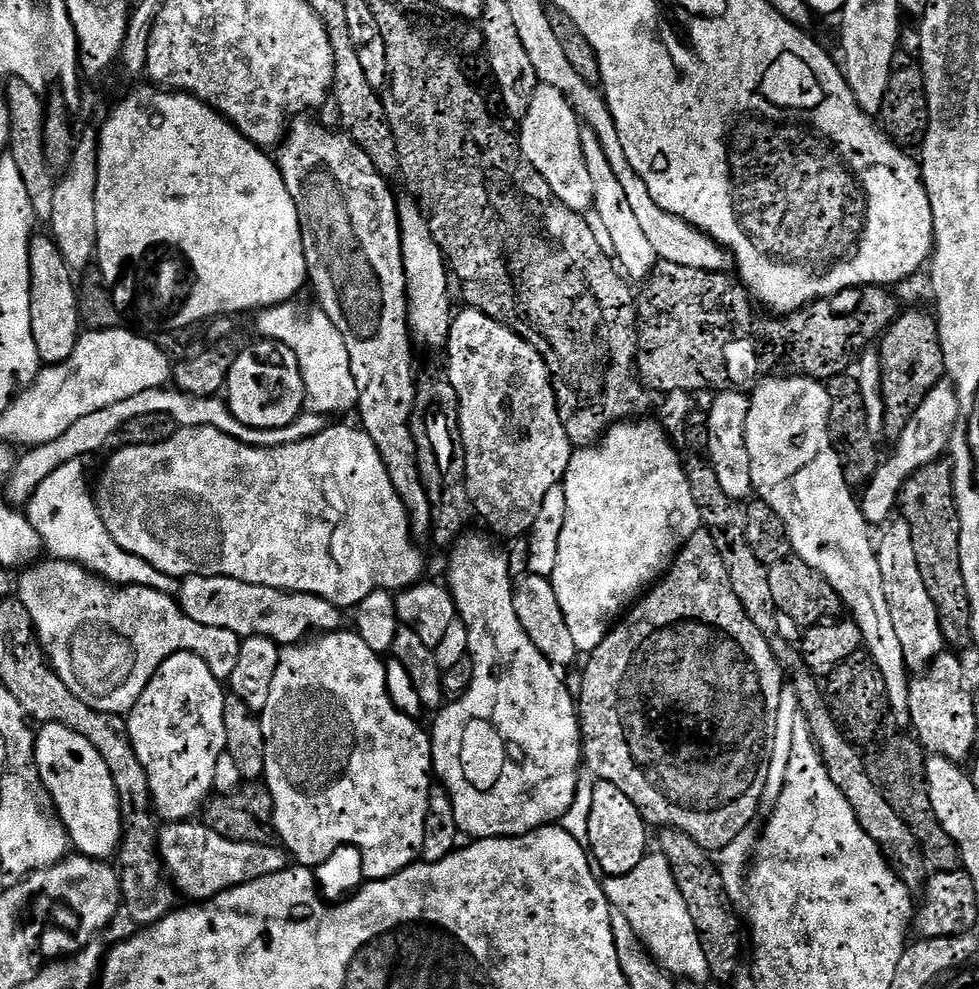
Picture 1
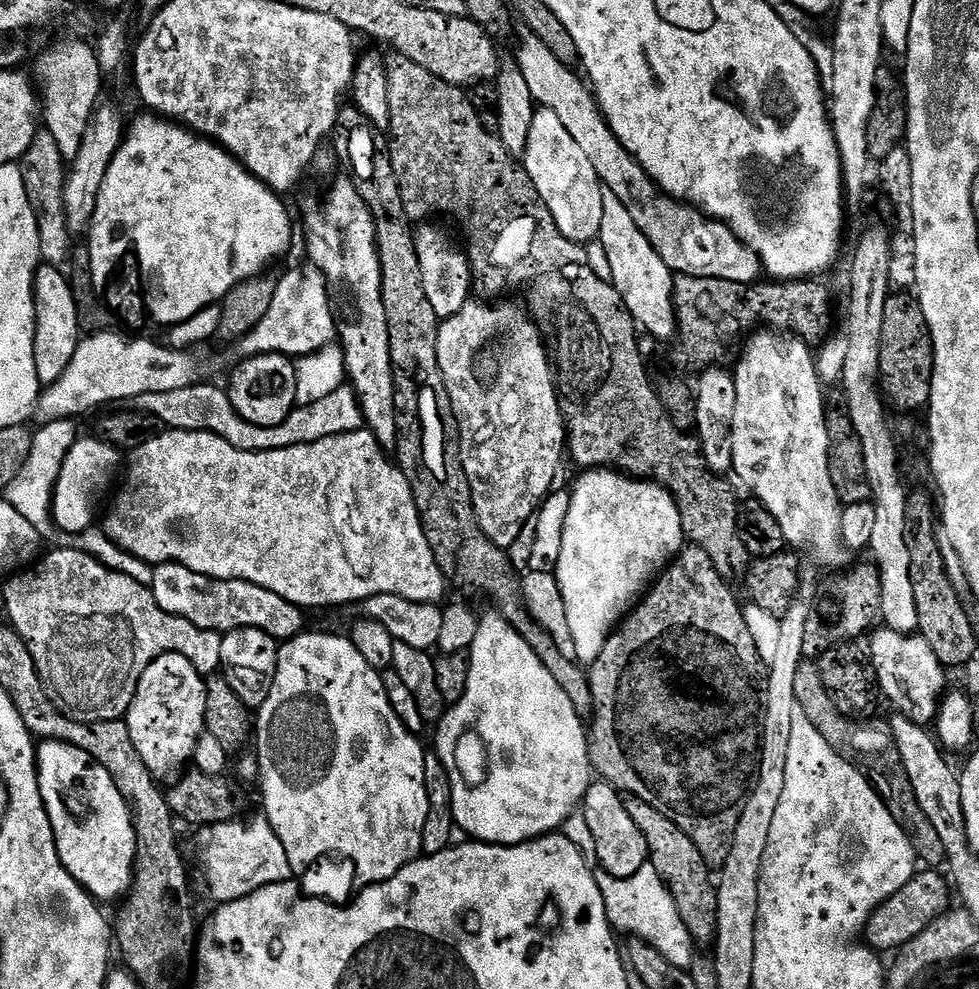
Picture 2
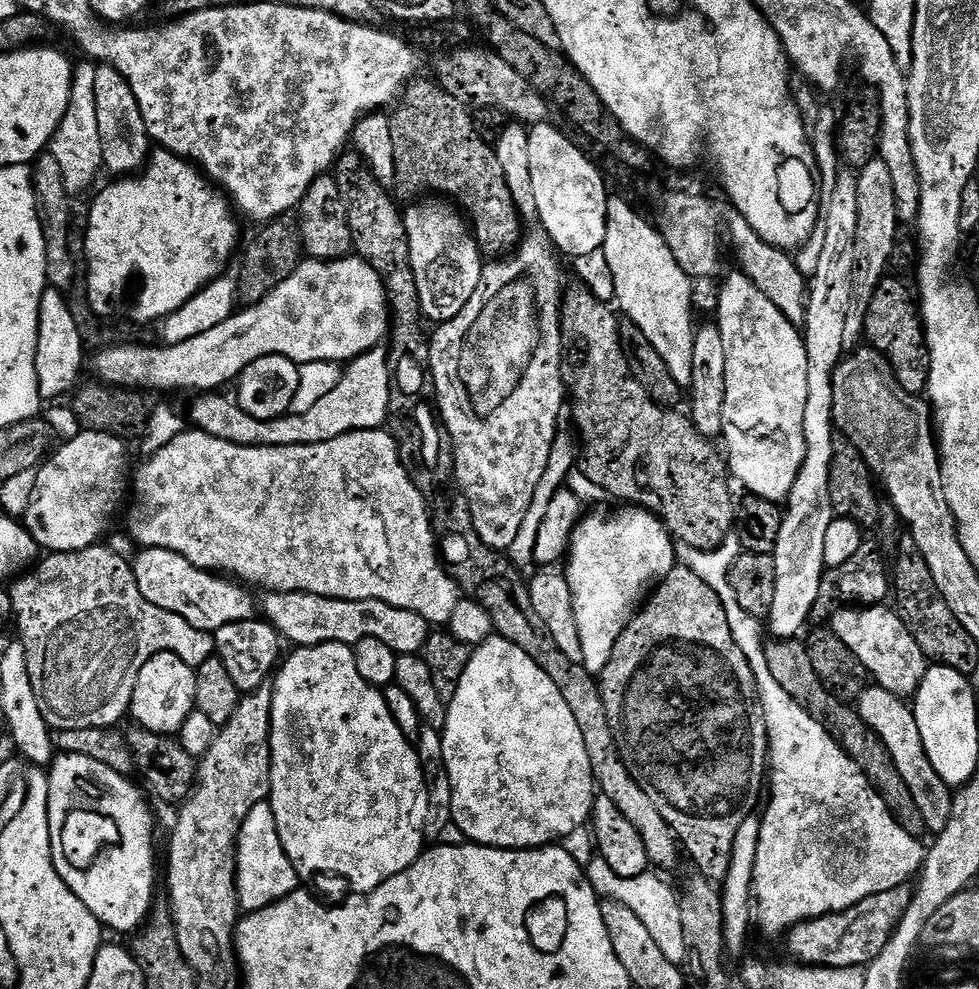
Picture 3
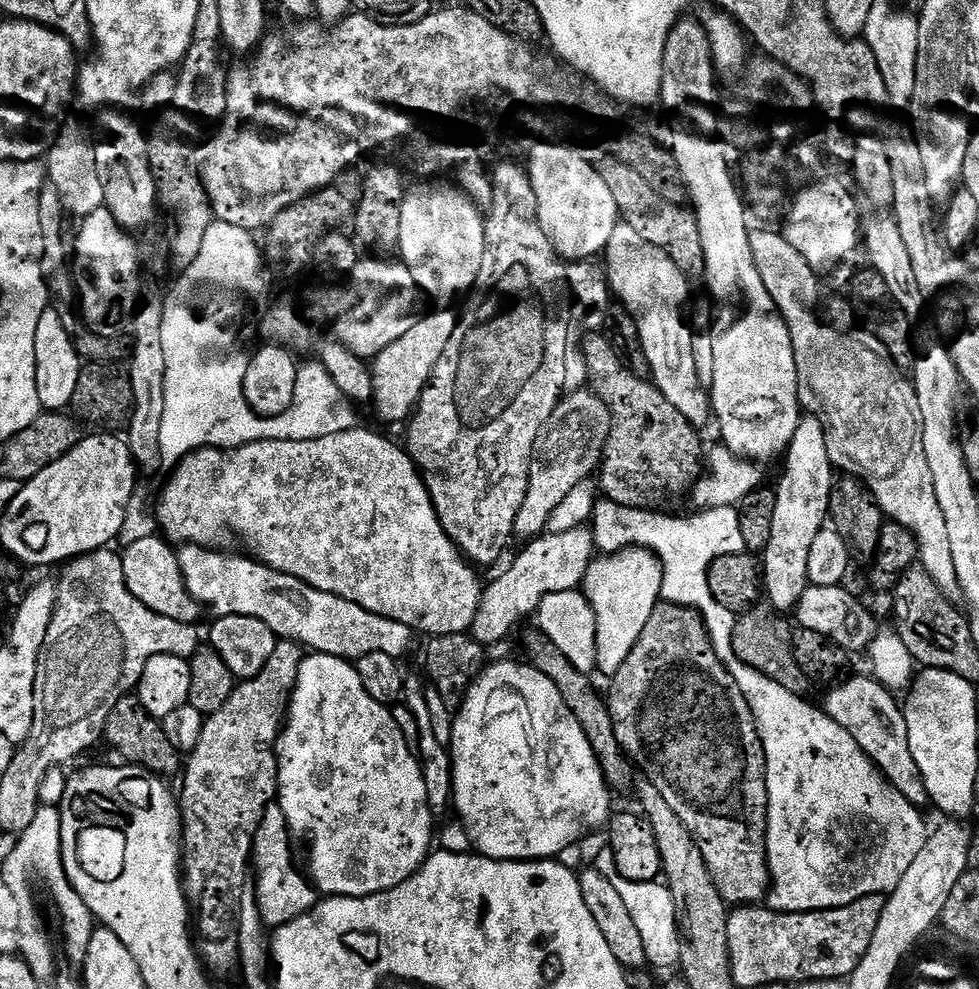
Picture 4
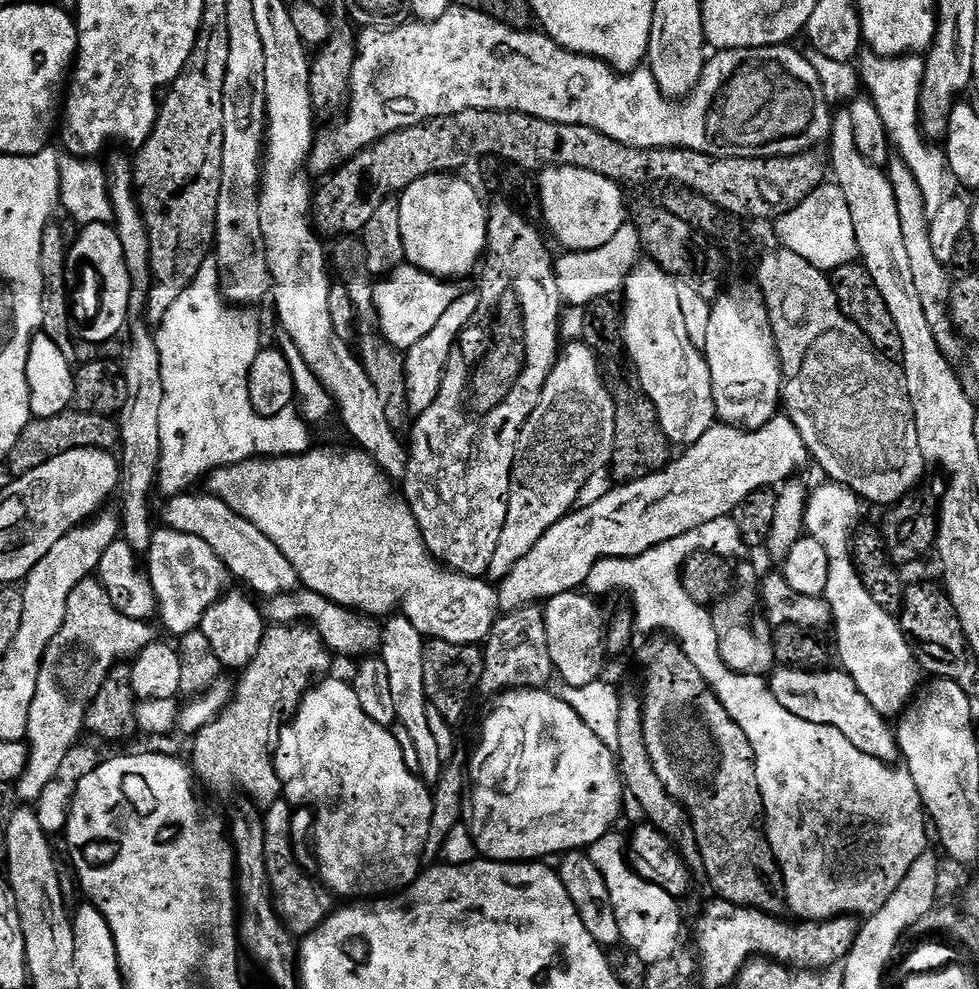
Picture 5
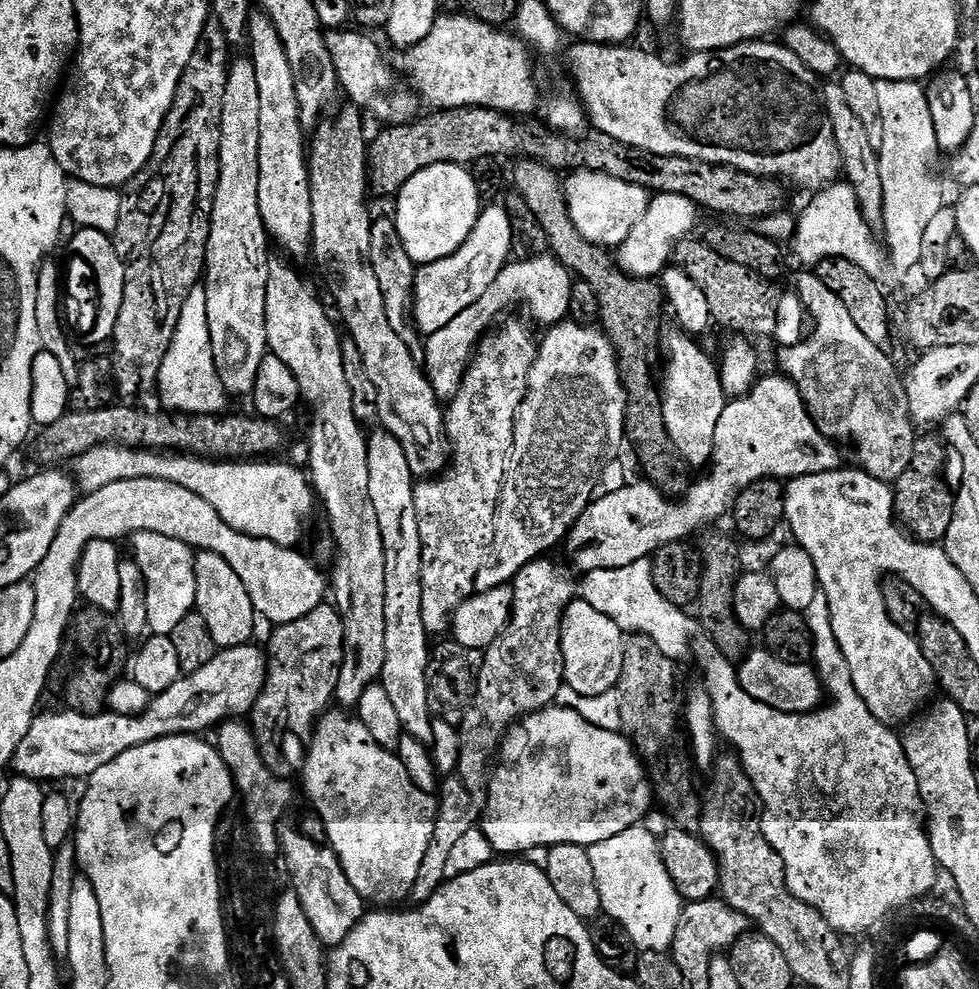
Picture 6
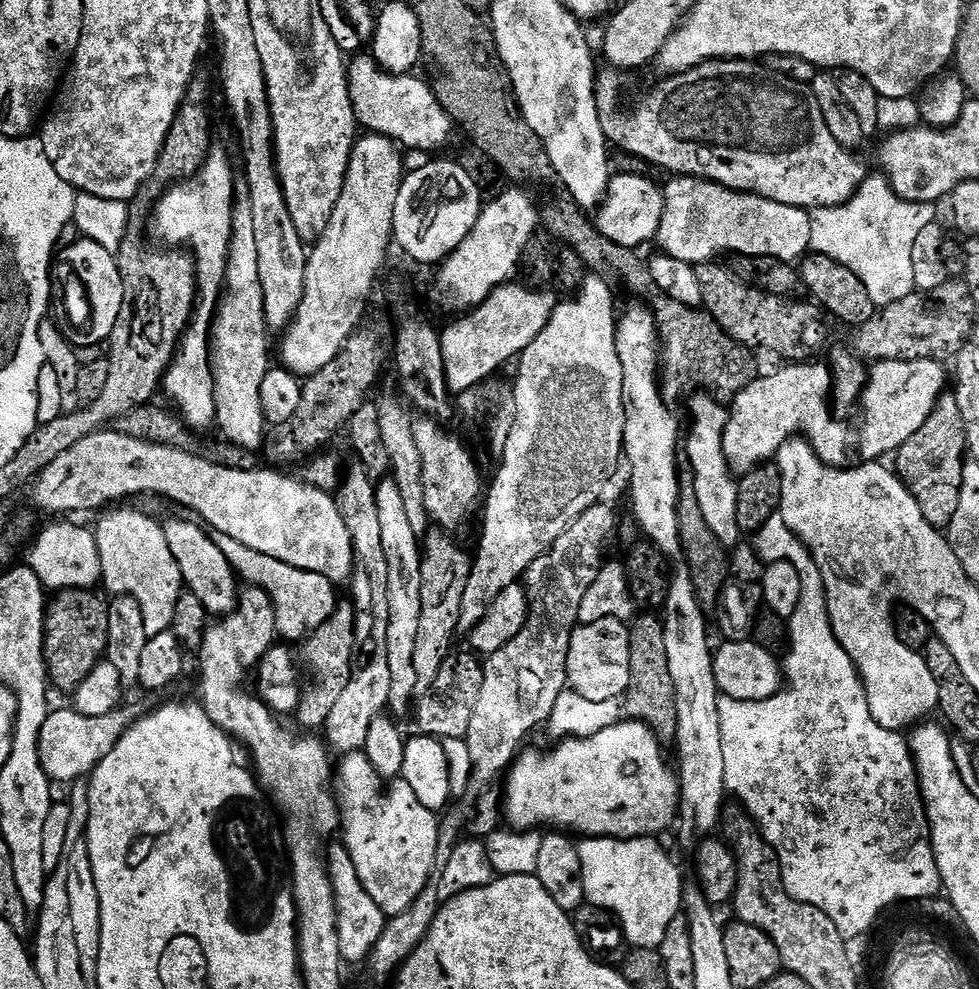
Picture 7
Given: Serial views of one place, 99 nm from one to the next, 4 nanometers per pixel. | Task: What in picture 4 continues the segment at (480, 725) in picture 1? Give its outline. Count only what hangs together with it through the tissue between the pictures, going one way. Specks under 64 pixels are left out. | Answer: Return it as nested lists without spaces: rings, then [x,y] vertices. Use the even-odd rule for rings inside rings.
[[[500,660],[497,664],[489,663],[470,686],[463,706],[455,713],[452,721],[451,803],[454,805],[454,810],[456,808],[459,822],[464,825],[465,832],[469,835],[471,847],[479,855],[489,856],[491,860],[547,860],[559,857],[560,852],[566,850],[566,846],[578,844],[585,836],[603,829],[614,812],[613,793],[608,783],[604,781],[600,763],[590,742],[586,742],[586,734],[582,734],[582,726],[578,726],[578,718],[574,718],[570,706],[562,702],[562,694],[558,694],[558,686],[554,686],[554,682],[550,682],[550,678],[546,678],[546,674],[532,667],[531,663],[523,663],[519,664],[516,660]]]

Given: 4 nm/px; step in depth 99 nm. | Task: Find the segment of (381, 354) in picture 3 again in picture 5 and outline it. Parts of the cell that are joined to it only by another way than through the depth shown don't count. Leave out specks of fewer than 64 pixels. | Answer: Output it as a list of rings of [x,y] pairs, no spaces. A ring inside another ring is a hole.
[[[461,291],[456,297],[454,306],[442,314],[438,326],[422,338],[414,347],[407,349],[404,356],[404,373],[406,374],[406,390],[408,391],[408,411],[412,414],[419,414],[430,410],[438,398],[438,390],[442,390],[442,378],[448,365],[448,359],[452,353],[452,347],[460,339],[462,330],[467,328],[476,319],[476,313],[480,311],[480,297],[475,291]]]

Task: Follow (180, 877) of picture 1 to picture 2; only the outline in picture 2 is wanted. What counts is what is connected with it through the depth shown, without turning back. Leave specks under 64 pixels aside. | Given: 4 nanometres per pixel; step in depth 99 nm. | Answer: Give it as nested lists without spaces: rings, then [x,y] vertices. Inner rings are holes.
[[[257,814],[253,820],[240,823],[237,819],[228,820],[201,831],[204,832],[200,836],[204,843],[204,880],[217,905],[241,900],[262,886],[290,880],[294,876],[290,858],[286,858],[286,846],[278,842],[278,834],[274,834],[267,816]]]

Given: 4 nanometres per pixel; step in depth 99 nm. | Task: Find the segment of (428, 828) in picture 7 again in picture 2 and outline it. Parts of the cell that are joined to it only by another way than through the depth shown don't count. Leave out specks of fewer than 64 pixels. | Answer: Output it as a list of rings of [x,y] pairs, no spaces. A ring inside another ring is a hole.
[[[301,631],[290,640],[279,645],[277,654],[277,668],[273,678],[273,685],[266,697],[266,702],[254,716],[254,755],[260,764],[258,785],[264,791],[263,815],[268,817],[274,834],[278,834],[278,842],[286,846],[286,858],[290,858],[293,873],[303,874],[310,866],[310,861],[316,860],[320,852],[348,852],[356,864],[360,864],[360,876],[365,876],[373,884],[380,884],[388,880],[398,870],[402,870],[411,860],[421,855],[423,846],[423,826],[426,824],[431,804],[428,801],[426,782],[426,766],[424,757],[426,748],[420,745],[421,737],[412,732],[398,718],[393,710],[388,695],[384,689],[383,675],[358,654],[358,646],[354,646],[347,635],[331,636],[328,632]]]

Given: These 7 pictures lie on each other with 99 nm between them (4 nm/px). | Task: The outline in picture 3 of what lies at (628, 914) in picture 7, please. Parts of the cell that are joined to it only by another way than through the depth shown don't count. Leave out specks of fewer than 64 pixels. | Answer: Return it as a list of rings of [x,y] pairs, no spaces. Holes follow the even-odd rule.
[[[587,827],[573,830],[563,840],[562,847],[566,850],[566,854],[570,854],[570,858],[574,858],[574,862],[586,866],[588,881],[596,887],[596,891],[601,897],[622,902],[622,906],[630,906],[630,910],[634,910],[634,914],[638,914],[638,918],[642,918],[646,930],[650,930],[650,935],[654,937],[654,942],[658,942],[662,954],[666,954],[666,958],[670,958],[670,962],[684,964],[686,946],[678,923],[678,896],[674,888],[672,892],[671,886],[666,881],[652,876],[656,874],[645,874],[638,878],[622,878],[612,875],[610,866],[606,866],[604,860],[597,858],[596,842]]]

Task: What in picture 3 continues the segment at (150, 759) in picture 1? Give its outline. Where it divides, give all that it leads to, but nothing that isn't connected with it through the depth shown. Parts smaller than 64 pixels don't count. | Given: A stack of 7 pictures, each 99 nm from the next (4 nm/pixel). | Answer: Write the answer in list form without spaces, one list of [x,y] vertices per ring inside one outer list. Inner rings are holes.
[[[159,652],[150,662],[146,662],[140,671],[138,686],[134,686],[130,716],[139,727],[159,736],[172,736],[190,718],[196,708],[196,673],[193,668],[175,652]]]

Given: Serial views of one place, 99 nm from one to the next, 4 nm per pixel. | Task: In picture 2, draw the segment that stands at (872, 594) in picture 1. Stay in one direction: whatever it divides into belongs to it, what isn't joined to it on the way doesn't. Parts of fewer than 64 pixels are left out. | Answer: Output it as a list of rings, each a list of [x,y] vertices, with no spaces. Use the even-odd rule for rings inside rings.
[[[764,330],[768,332],[757,331],[757,336],[749,335],[747,337],[748,345],[744,348],[744,353],[740,356],[740,365],[734,368],[734,379],[736,382],[736,393],[738,402],[734,406],[734,422],[732,423],[732,445],[734,446],[734,476],[737,476],[746,487],[752,491],[751,495],[778,518],[778,526],[782,526],[782,534],[785,541],[793,549],[812,548],[812,556],[824,568],[828,570],[844,570],[849,567],[850,549],[844,544],[842,538],[842,516],[844,508],[841,505],[838,494],[834,490],[834,482],[830,478],[830,458],[828,457],[828,435],[826,434],[826,403],[824,404],[825,389],[820,383],[820,376],[816,372],[816,358],[813,349],[807,343],[799,338],[793,338],[788,334],[781,334],[776,330]]]

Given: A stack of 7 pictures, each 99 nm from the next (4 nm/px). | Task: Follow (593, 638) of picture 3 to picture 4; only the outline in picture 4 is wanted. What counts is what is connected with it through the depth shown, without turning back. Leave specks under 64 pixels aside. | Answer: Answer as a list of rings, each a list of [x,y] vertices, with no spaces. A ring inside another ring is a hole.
[[[631,547],[624,548],[613,556],[604,556],[601,560],[593,559],[584,572],[582,591],[587,596],[596,619],[596,672],[604,675],[604,678],[611,678],[618,666],[622,666],[622,662],[634,648],[634,642],[638,642],[642,630],[646,630],[646,622],[650,622],[656,605],[662,600],[664,567],[660,559],[647,547]]]

